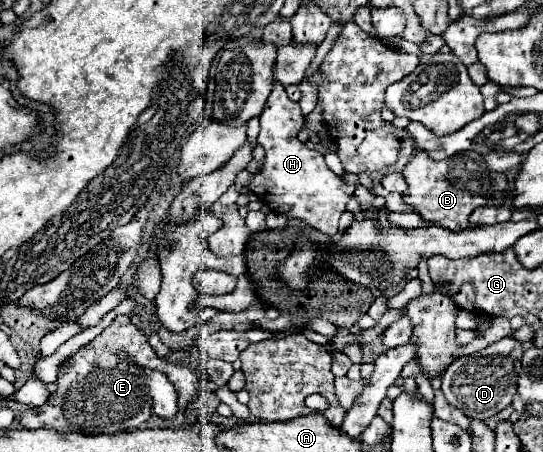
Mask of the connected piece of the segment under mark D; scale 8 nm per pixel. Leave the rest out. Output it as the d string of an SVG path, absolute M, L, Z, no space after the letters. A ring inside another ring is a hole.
M505 336L503 340L489 344L481 352L461 356L443 372L441 390L443 394L447 394L447 400L455 404L455 408L463 410L467 418L479 418L479 420L493 418L503 408L507 408L517 394L517 378L521 370L523 352L525 352L523 342Z

